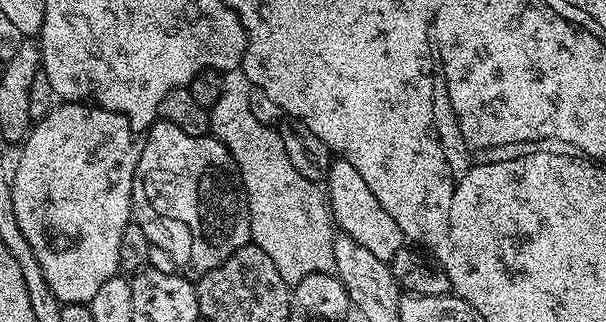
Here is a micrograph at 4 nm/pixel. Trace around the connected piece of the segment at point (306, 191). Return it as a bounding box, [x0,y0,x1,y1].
[209,70,335,284]

